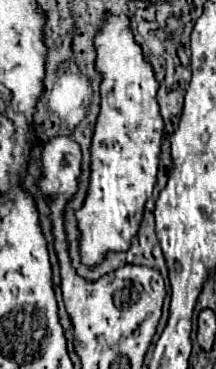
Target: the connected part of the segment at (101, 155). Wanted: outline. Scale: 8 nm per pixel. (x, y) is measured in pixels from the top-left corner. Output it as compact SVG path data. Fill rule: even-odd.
M106 16L104 28L94 38L94 48L98 54L96 68L102 74L102 86L100 86L102 102L100 102L100 114L98 114L98 122L92 138L92 174L90 174L88 196L82 210L76 212L78 228L82 232L80 254L84 264L90 264L90 266L104 260L108 250L128 250L132 238L138 234L144 204L152 196L152 190L156 184L156 172L160 162L158 160L160 140L163 139L164 129L164 122L156 102L158 82L140 46L134 42L130 20L126 16Z

